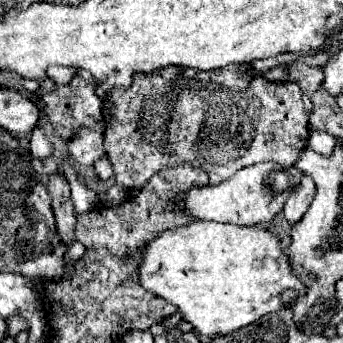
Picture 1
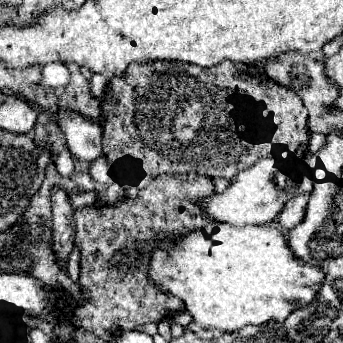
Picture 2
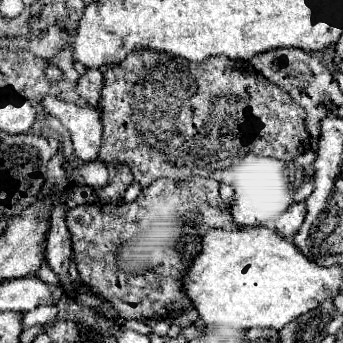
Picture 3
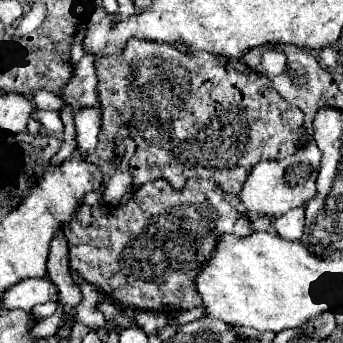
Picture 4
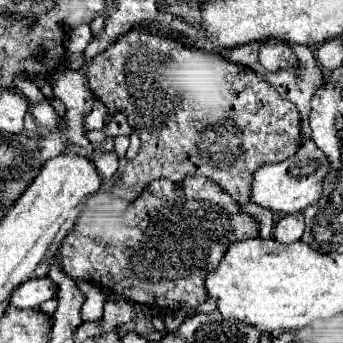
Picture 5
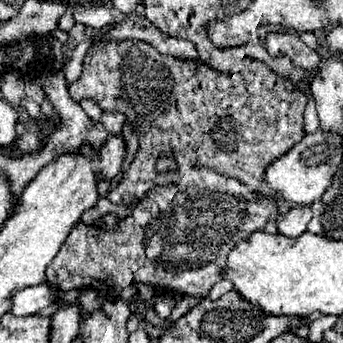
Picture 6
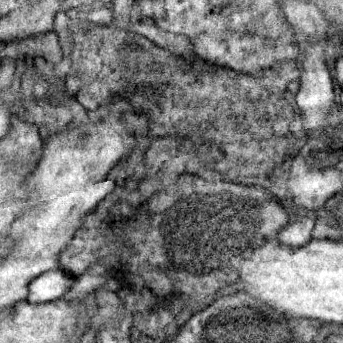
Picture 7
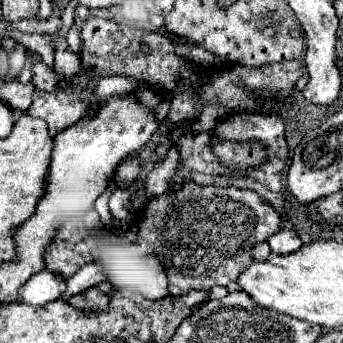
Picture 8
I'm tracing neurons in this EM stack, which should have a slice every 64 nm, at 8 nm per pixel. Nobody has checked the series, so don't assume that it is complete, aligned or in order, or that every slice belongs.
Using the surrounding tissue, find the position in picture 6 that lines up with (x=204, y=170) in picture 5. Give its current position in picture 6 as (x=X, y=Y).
(x=210, y=161)

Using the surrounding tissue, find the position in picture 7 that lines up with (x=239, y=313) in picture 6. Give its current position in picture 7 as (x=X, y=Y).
(x=242, y=319)

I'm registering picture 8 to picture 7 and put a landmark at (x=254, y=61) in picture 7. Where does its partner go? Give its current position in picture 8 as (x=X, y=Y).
(x=263, y=58)

